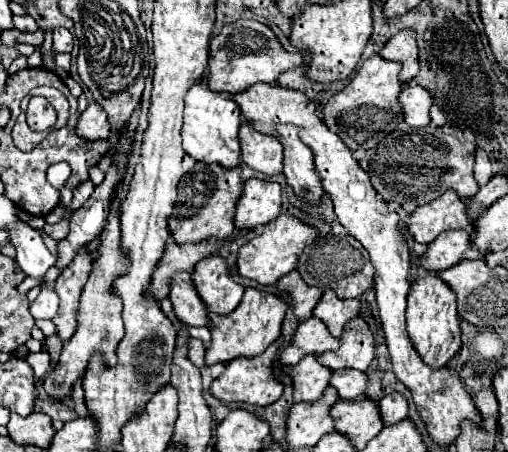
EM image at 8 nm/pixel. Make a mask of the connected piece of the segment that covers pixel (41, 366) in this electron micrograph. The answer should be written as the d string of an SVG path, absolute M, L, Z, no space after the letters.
M44 350L38 352L38 354L28 354L26 362L34 368L36 378L44 378L48 374L48 370L50 370L50 356Z

